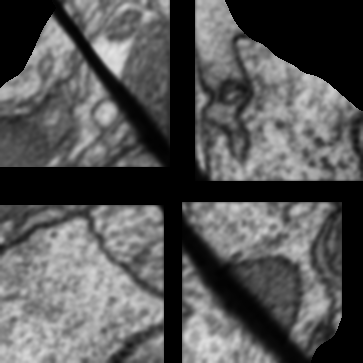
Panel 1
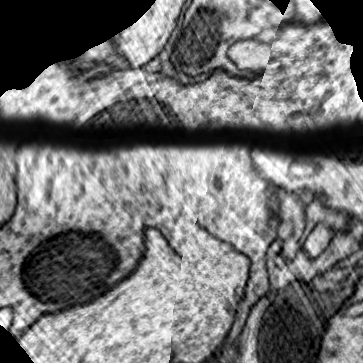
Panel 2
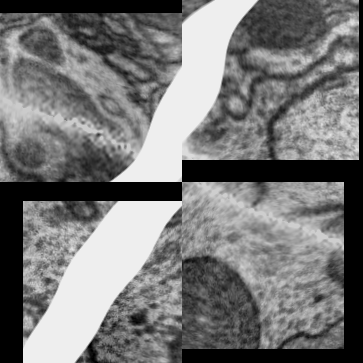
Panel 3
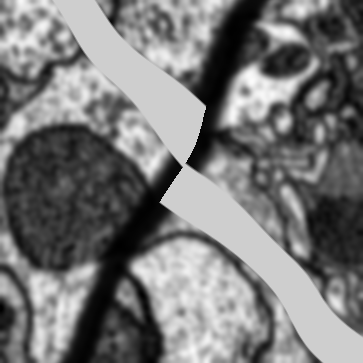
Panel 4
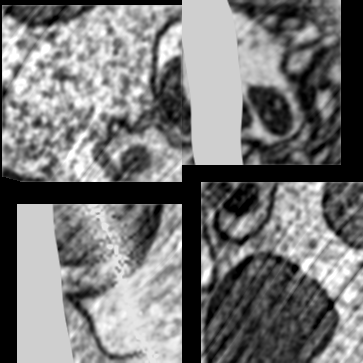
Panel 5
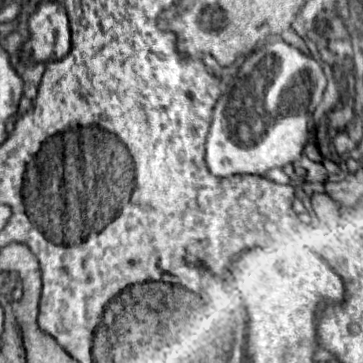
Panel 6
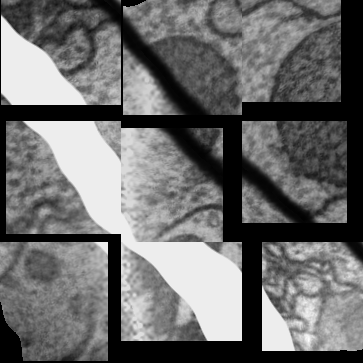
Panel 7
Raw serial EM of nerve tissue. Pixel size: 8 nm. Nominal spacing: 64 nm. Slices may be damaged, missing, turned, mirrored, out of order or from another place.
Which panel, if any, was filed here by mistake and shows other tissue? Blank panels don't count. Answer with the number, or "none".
none

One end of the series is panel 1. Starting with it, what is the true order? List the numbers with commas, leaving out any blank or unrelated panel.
1, 2, 3, 4, 5, 6, 7

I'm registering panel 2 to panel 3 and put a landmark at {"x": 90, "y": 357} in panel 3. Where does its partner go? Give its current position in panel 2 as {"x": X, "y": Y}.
{"x": 222, "y": 68}

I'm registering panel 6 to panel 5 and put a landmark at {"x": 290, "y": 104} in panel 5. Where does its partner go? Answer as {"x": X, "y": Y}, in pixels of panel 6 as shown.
{"x": 314, "y": 99}

